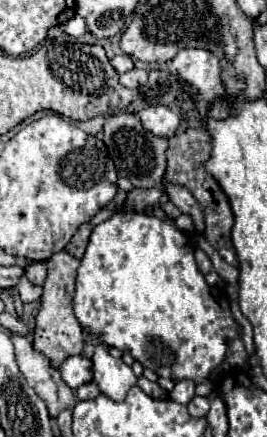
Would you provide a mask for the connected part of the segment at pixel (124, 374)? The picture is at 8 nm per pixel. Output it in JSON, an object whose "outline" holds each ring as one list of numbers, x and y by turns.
{"outline":[[95,345,93,373,93,381,97,383,99,391,113,401,123,401,125,393,137,383,137,377,131,367,125,365,121,359,113,359,107,353,105,345]]}

